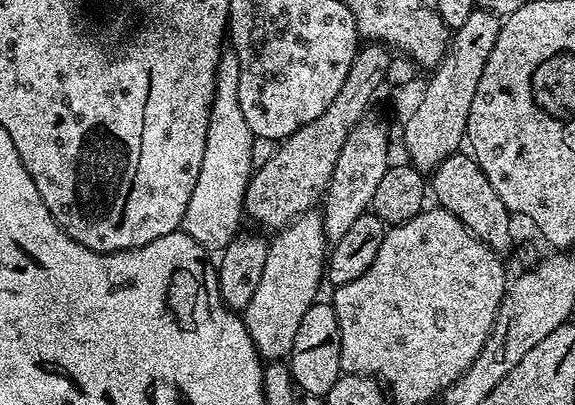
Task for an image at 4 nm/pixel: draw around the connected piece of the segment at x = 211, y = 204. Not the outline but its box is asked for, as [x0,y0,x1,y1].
[192,49,254,252]

